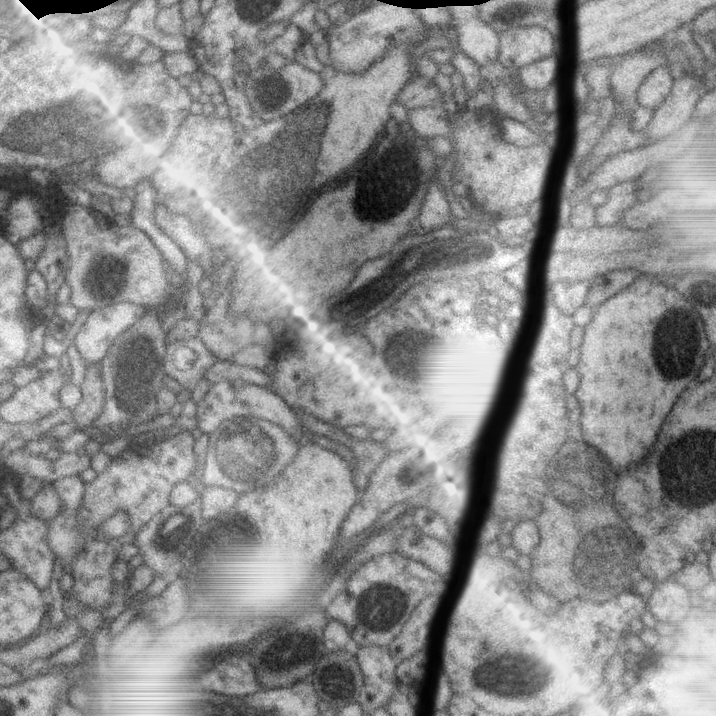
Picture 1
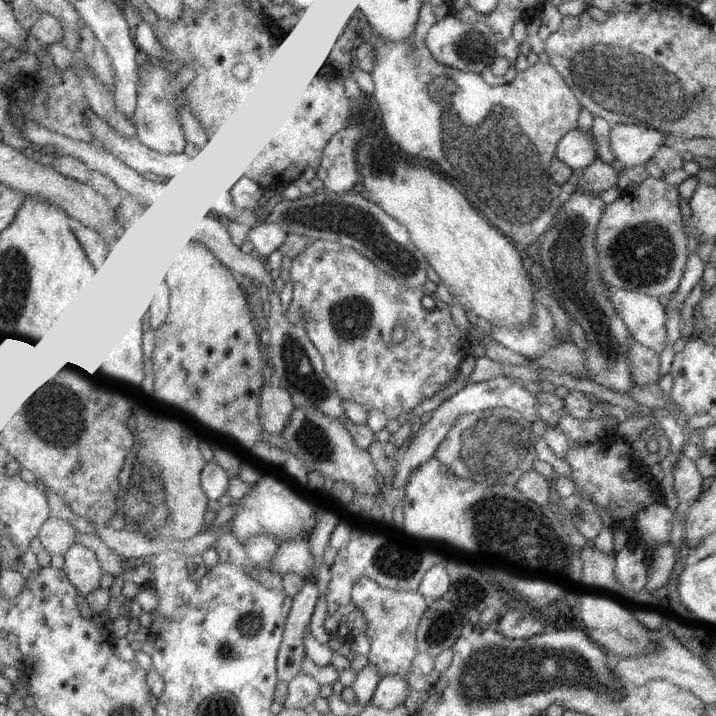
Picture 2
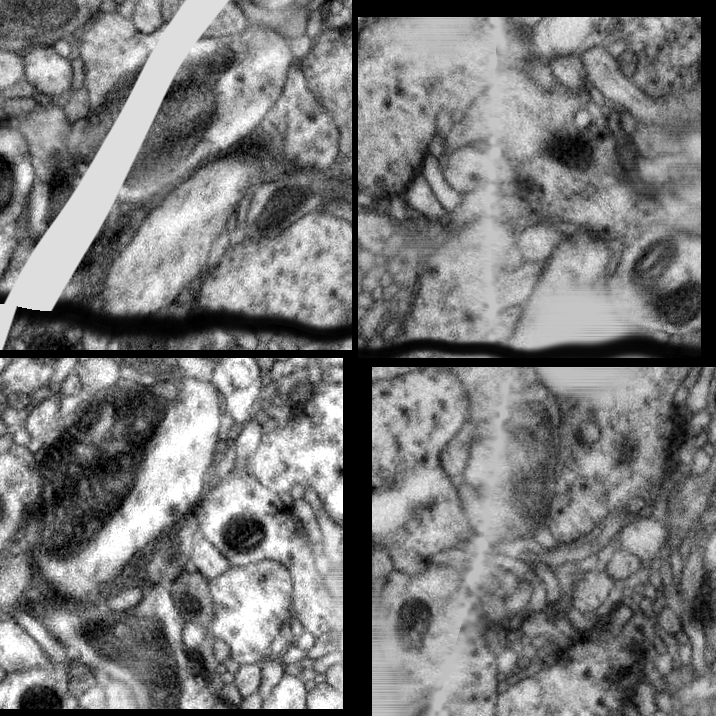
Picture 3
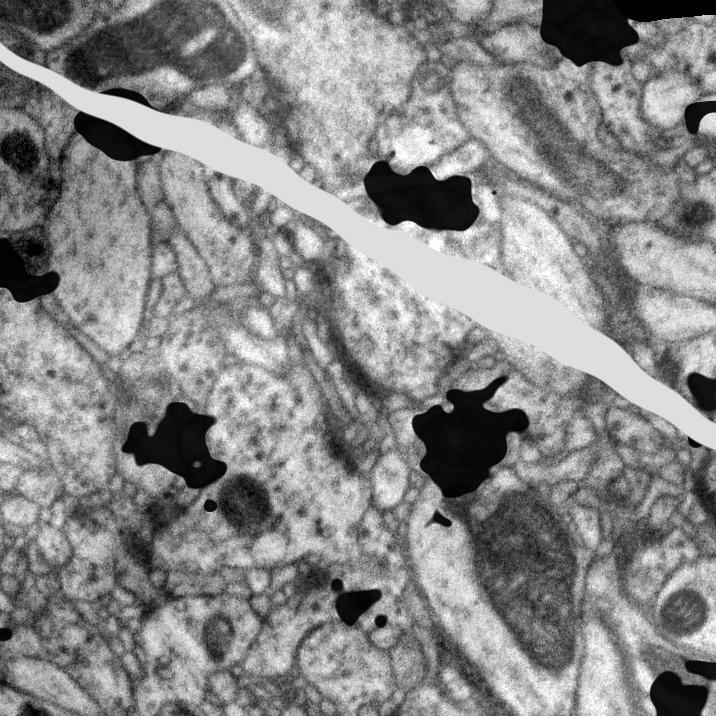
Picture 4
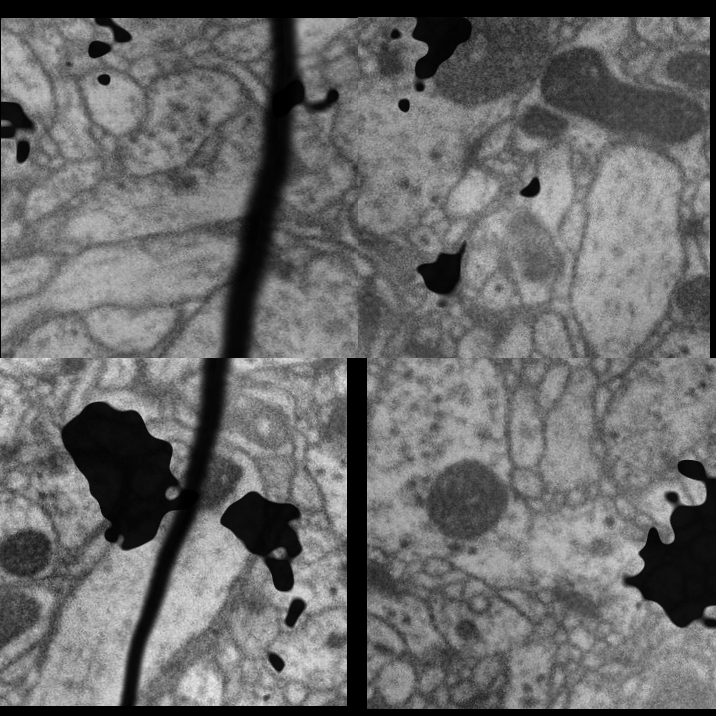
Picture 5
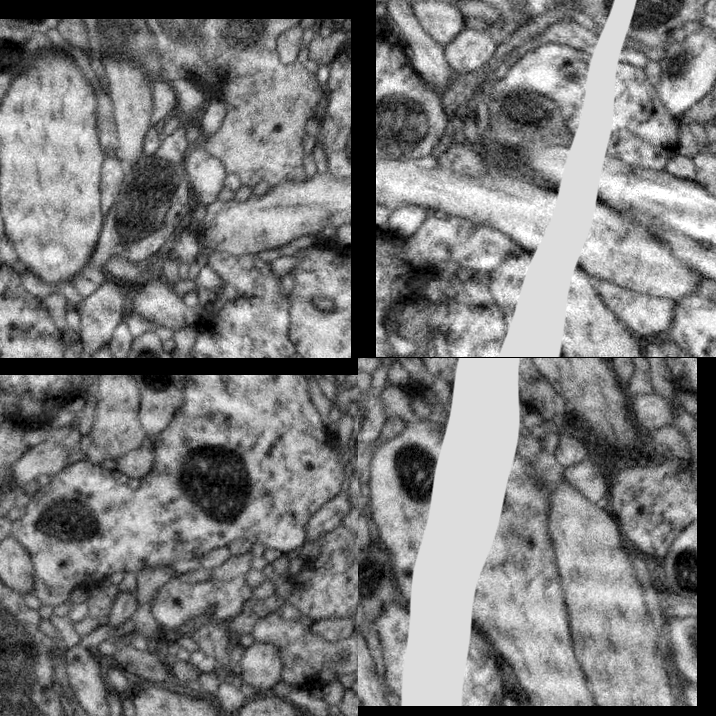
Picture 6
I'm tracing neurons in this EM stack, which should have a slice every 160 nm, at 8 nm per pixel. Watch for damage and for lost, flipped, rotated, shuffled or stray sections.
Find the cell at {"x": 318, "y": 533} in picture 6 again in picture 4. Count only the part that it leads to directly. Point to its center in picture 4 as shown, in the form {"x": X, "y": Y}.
{"x": 392, "y": 476}

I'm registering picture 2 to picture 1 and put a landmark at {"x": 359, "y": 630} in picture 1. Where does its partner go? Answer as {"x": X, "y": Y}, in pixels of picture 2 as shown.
{"x": 419, "y": 573}

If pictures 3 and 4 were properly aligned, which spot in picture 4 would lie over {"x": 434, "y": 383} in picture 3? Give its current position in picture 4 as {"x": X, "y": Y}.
{"x": 250, "y": 393}

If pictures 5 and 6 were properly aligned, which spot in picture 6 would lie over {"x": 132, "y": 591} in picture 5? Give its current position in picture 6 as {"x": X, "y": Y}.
{"x": 591, "y": 598}

